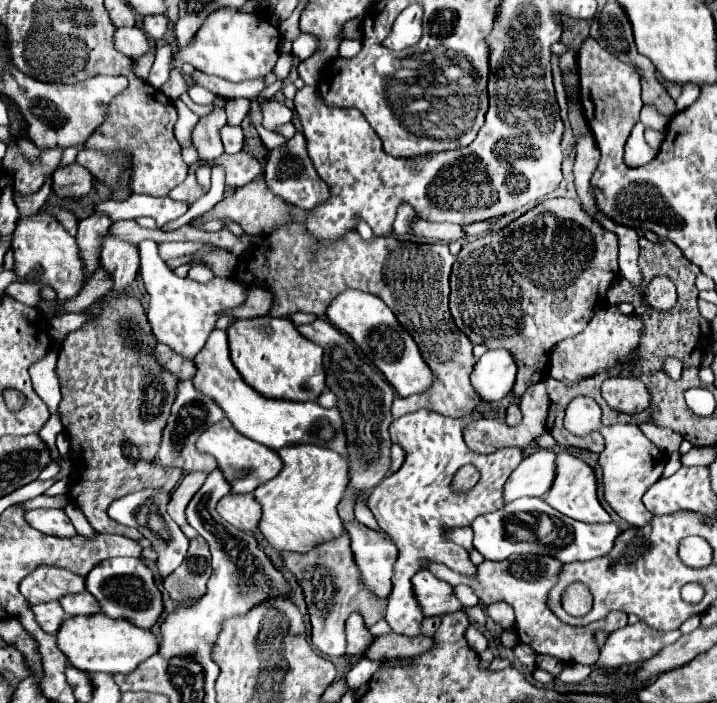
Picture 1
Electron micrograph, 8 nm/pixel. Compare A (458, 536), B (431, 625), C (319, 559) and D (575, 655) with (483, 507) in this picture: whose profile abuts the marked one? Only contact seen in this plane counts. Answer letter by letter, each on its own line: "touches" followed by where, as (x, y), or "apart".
A: touches (456, 542)
B: touches (420, 625)
C: touches (385, 608)
D: touches (453, 569)

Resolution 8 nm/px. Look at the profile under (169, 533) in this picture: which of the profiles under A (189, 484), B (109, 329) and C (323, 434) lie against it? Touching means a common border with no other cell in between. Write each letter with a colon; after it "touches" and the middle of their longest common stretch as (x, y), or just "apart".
A: touches (169, 514)
B: touches (128, 494)
C: apart

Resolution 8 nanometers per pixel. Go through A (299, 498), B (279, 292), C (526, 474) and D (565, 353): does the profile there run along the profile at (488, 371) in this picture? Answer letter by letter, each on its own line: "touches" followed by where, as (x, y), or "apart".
A: apart
B: touches (473, 385)
C: apart
D: apart

